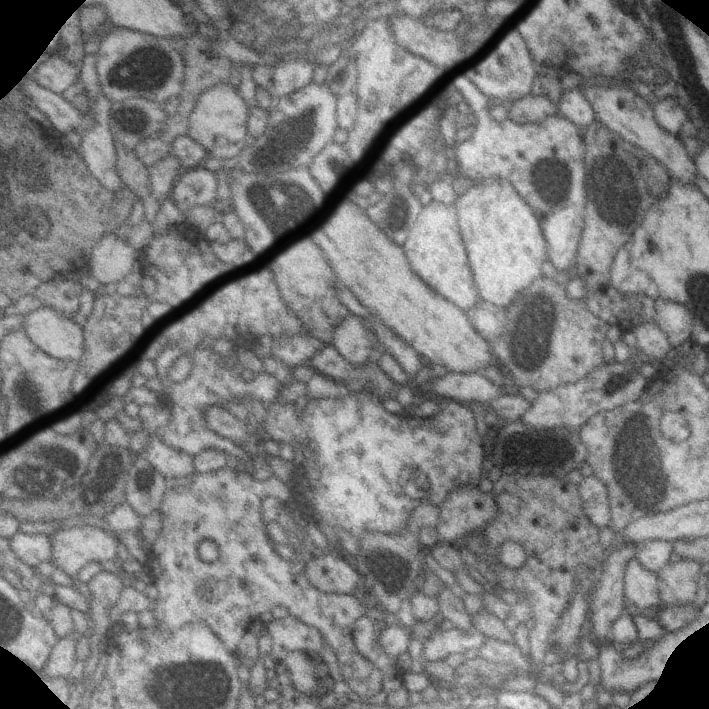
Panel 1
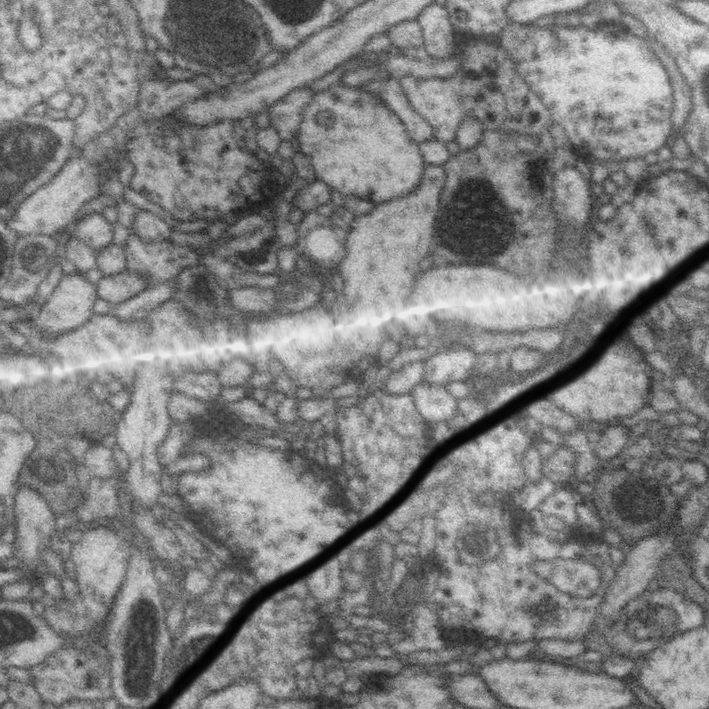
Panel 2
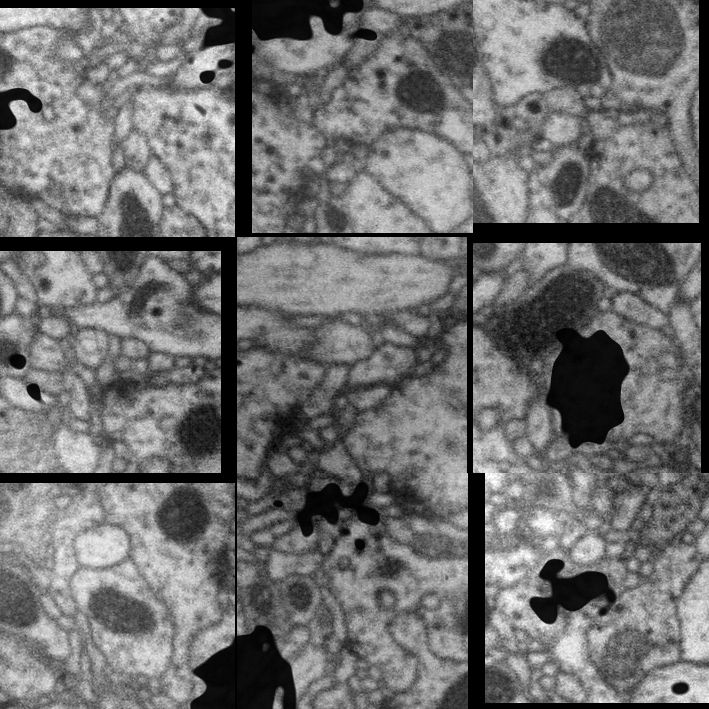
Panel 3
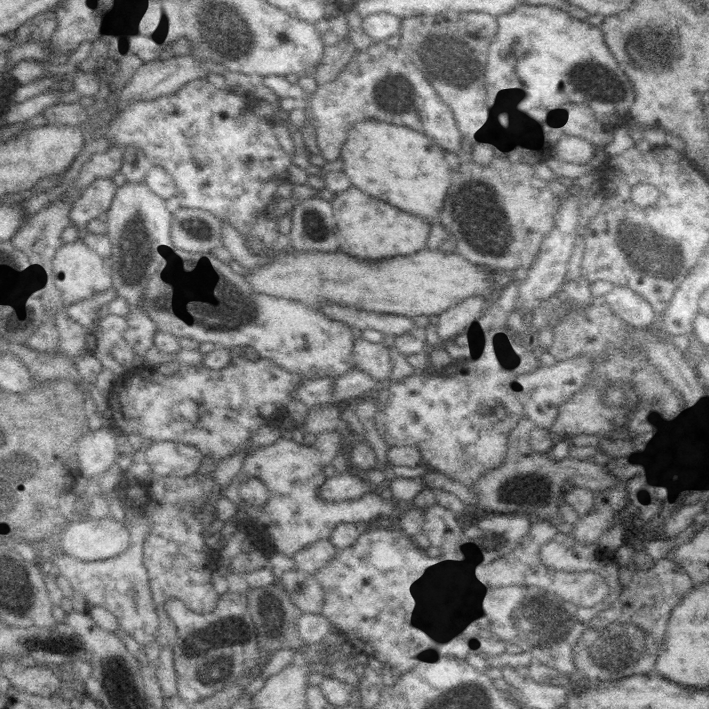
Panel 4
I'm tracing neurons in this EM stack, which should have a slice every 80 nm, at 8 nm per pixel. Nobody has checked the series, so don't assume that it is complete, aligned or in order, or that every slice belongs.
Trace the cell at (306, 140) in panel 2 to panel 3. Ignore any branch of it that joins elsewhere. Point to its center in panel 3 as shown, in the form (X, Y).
(426, 173)

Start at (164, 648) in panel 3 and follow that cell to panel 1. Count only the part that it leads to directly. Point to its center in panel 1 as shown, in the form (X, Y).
(35, 387)

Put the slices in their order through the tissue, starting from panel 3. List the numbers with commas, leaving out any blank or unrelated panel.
3, 1, 4, 2

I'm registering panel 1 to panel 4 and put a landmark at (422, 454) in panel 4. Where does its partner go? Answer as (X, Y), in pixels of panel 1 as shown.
(328, 463)

